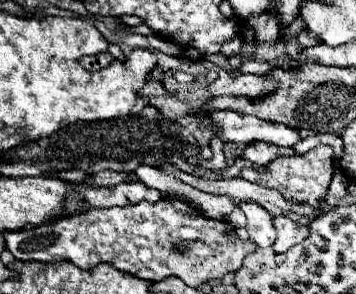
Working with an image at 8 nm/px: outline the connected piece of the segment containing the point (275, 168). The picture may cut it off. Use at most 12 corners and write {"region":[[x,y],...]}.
{"region":[[334,149],[276,157],[242,177],[320,209]]}

